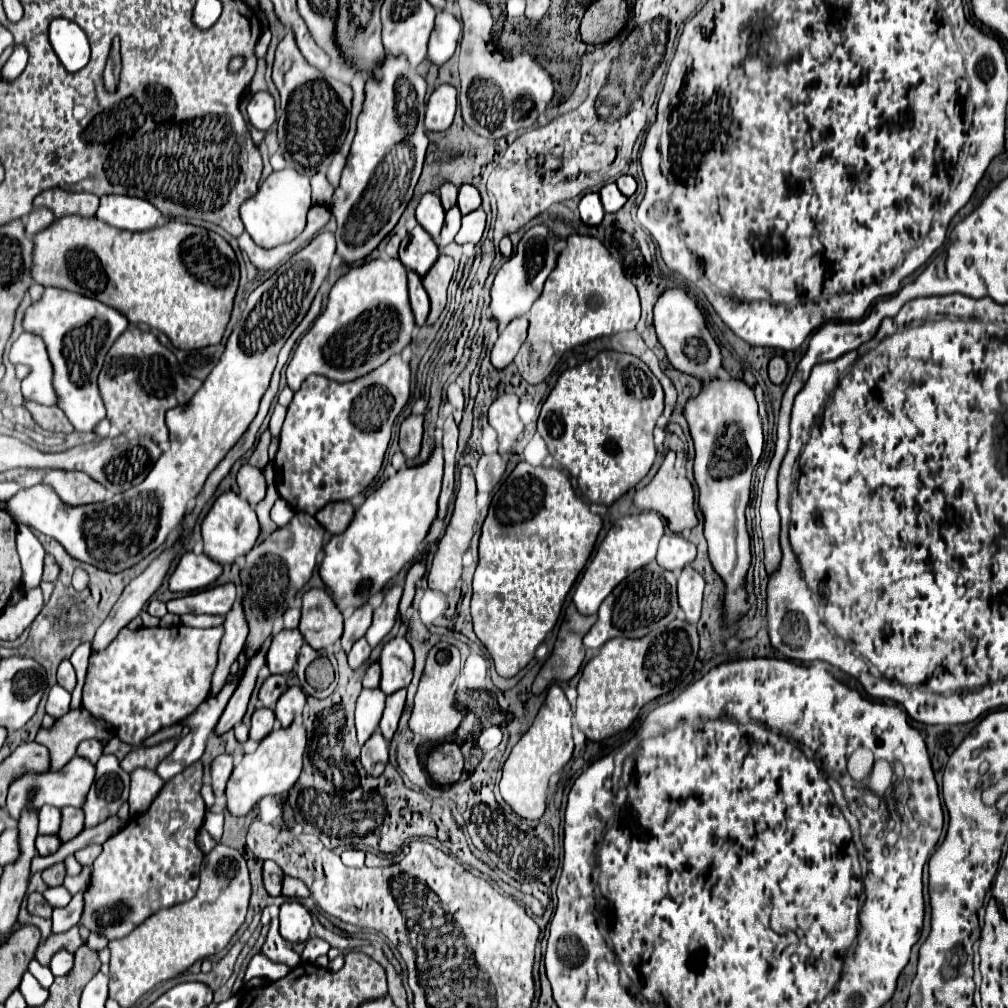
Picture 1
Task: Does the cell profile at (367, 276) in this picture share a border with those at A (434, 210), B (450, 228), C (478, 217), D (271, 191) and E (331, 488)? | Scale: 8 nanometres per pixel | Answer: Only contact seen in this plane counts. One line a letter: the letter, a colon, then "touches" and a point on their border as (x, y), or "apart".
A: apart
B: apart
C: apart
D: apart
E: touches (346, 381)

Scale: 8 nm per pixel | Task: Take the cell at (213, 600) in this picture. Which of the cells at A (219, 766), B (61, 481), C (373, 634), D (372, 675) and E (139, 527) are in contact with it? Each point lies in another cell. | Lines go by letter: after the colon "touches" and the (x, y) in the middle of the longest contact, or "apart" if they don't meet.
A: apart
B: apart
C: apart
D: apart
E: apart

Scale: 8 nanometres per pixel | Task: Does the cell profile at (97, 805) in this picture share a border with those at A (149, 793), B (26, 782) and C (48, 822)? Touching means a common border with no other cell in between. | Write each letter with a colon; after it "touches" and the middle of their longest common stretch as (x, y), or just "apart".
A: touches (129, 786)
B: touches (90, 786)
C: apart

